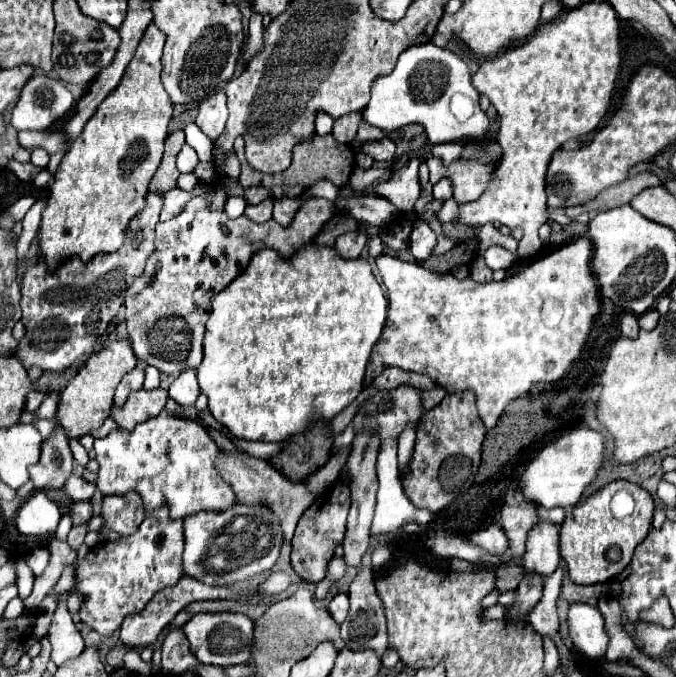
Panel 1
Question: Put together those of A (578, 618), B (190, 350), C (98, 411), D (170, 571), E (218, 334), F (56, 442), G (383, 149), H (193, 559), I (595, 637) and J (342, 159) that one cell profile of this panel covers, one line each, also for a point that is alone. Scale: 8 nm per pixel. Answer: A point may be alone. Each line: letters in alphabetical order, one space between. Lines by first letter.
A I
B
C
D
E
F
G
H
J

